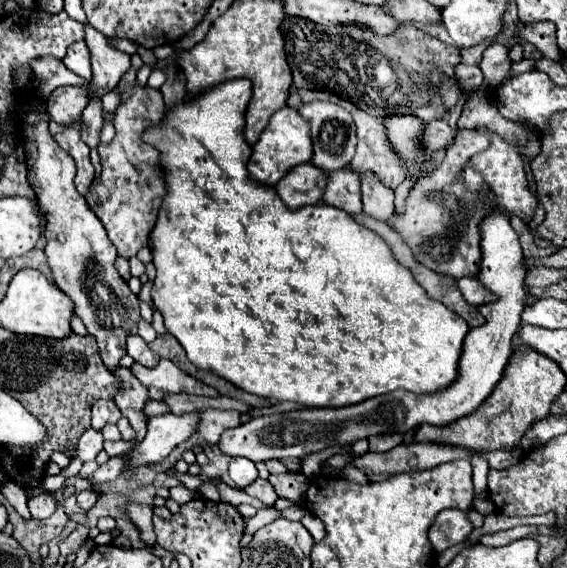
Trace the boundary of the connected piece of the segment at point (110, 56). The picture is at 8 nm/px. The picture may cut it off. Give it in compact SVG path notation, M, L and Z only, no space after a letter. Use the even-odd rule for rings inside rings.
M92 25L86 27L86 45L92 53L92 81L90 81L90 99L102 99L112 91L124 71L130 69L130 57L122 51L116 51L108 39L96 31Z

